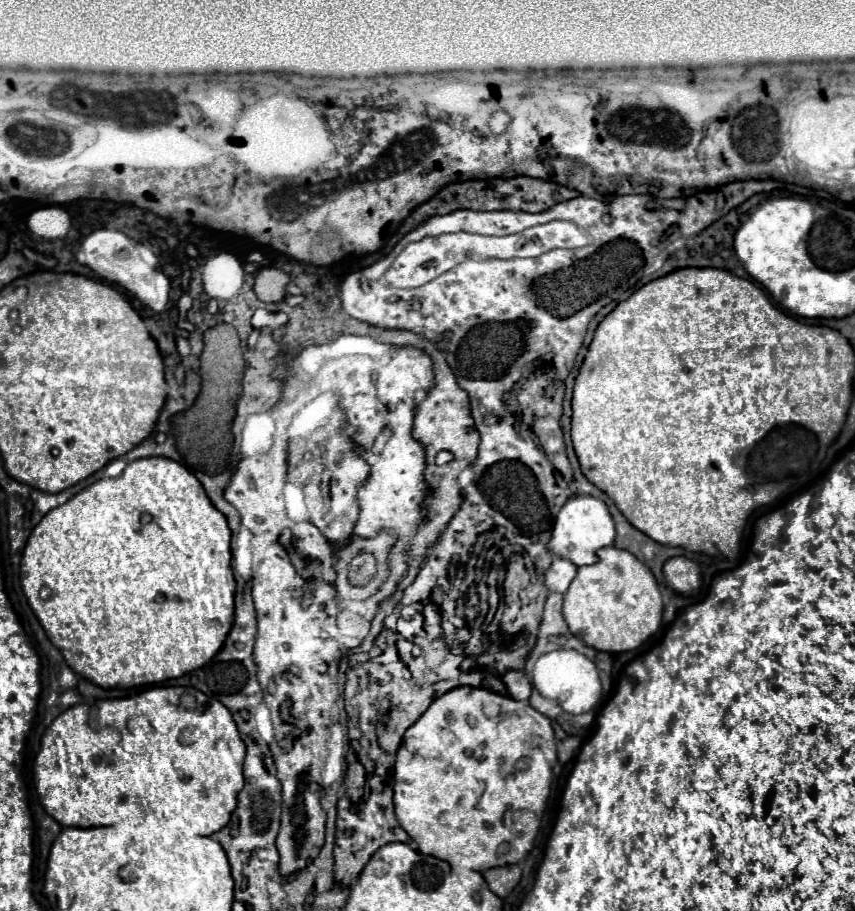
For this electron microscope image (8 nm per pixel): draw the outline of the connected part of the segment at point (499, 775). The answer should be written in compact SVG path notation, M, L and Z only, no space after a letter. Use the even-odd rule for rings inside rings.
M461 686L461 688L453 688L447 694L443 694L441 698L433 700L431 706L425 710L425 714L411 726L407 728L405 736L403 736L403 744L396 754L396 761L393 767L393 803L397 821L401 824L401 828L417 842L419 850L424 855L435 856L439 860L448 862L451 869L463 868L469 870L489 870L495 866L509 866L509 864L517 864L519 860L523 860L528 853L533 849L533 841L539 830L539 822L543 818L543 810L549 798L549 786L551 786L551 768L557 762L557 748L555 748L555 734L551 728L551 722L547 716L541 716L541 712L537 712L535 708L531 708L527 702L519 702L507 696L499 696L495 692L483 690L483 688L471 688L471 686ZM485 702L497 702L499 704L499 712L519 712L519 720L515 722L491 722L487 724L487 714L483 704ZM479 782L485 784L483 796L479 798ZM501 808L509 808L503 816L501 816Z

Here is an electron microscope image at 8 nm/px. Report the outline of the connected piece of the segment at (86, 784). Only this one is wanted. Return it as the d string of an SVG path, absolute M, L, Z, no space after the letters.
M155 686L149 690L143 690L131 698L115 698L115 700L95 700L89 704L77 704L67 708L63 714L59 714L53 724L45 730L41 738L41 750L33 764L33 780L35 790L41 798L41 804L49 816L53 816L61 826L77 826L77 828L91 828L91 826L113 826L121 820L127 820L127 816L133 818L135 806L143 806L153 810L157 818L163 818L165 822L177 824L179 828L187 828L199 836L211 836L227 826L235 806L237 806L237 794L243 788L243 758L245 758L245 744L237 732L237 726L231 718L231 712L215 698L205 696L203 692L195 688L185 686Z

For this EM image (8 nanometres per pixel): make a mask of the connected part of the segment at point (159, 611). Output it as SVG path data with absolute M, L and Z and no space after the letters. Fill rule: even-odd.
M139 458L127 464L121 476L117 478L101 478L71 500L67 500L63 506L53 508L53 512L47 512L43 520L35 526L22 551L21 560L21 586L23 592L39 618L41 626L47 632L47 638L53 646L57 646L69 664L73 672L81 674L83 678L91 680L93 684L101 688L133 688L133 686L147 686L147 684L161 684L171 678L179 678L185 672L197 670L203 664L207 664L223 646L229 628L233 624L233 612L235 612L235 578L231 570L231 530L227 526L225 516L213 508L211 500L207 498L205 490L201 488L201 482L181 464L169 458ZM143 514L147 514L151 520L143 522Z

